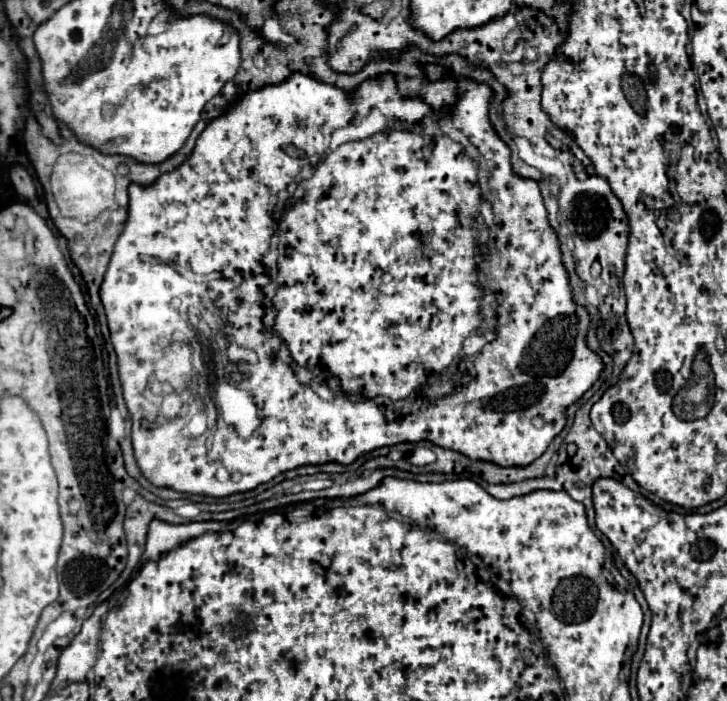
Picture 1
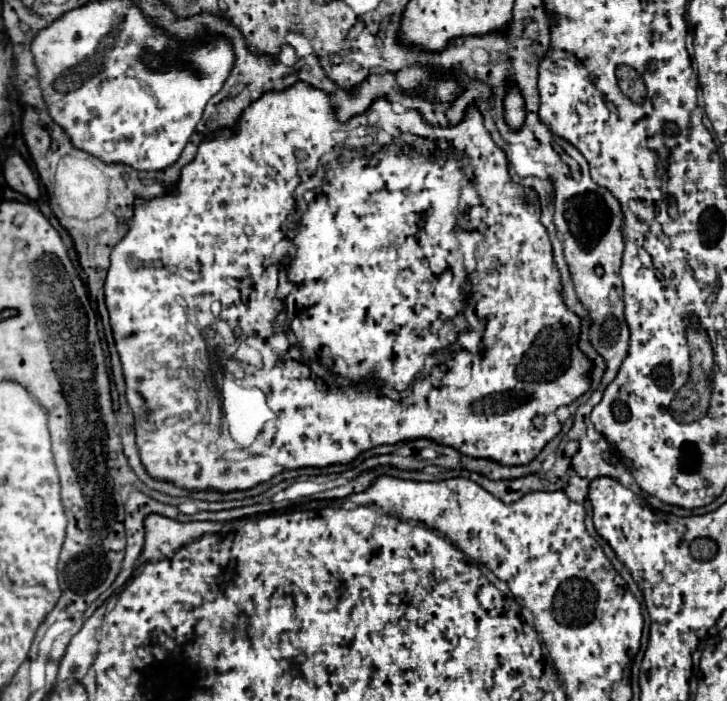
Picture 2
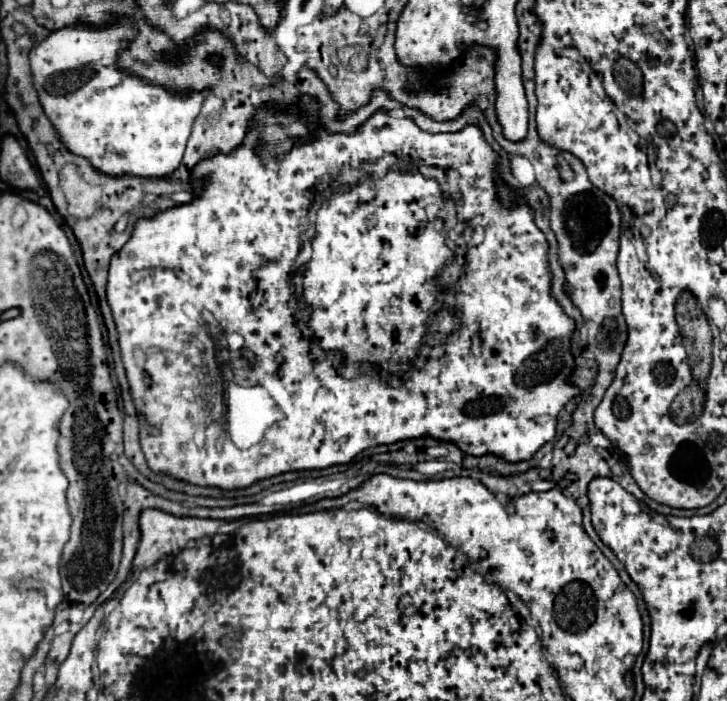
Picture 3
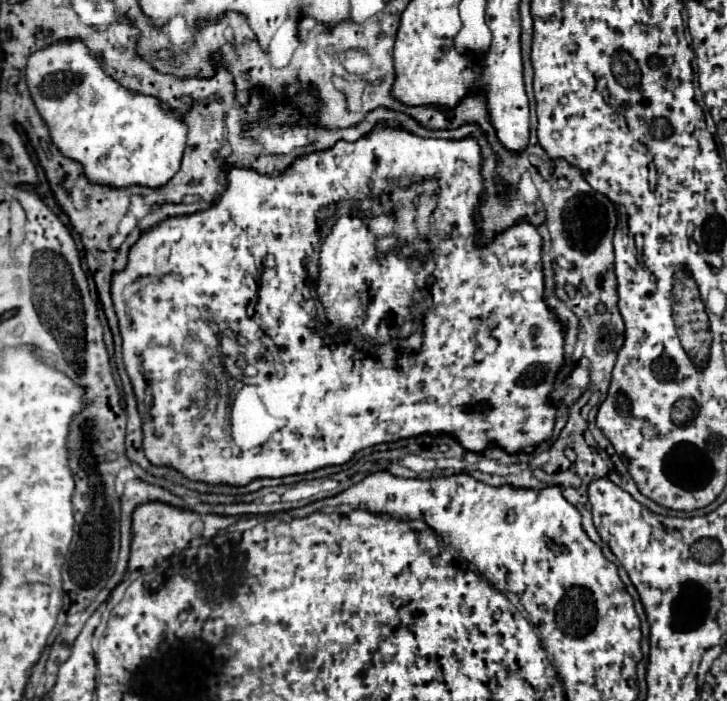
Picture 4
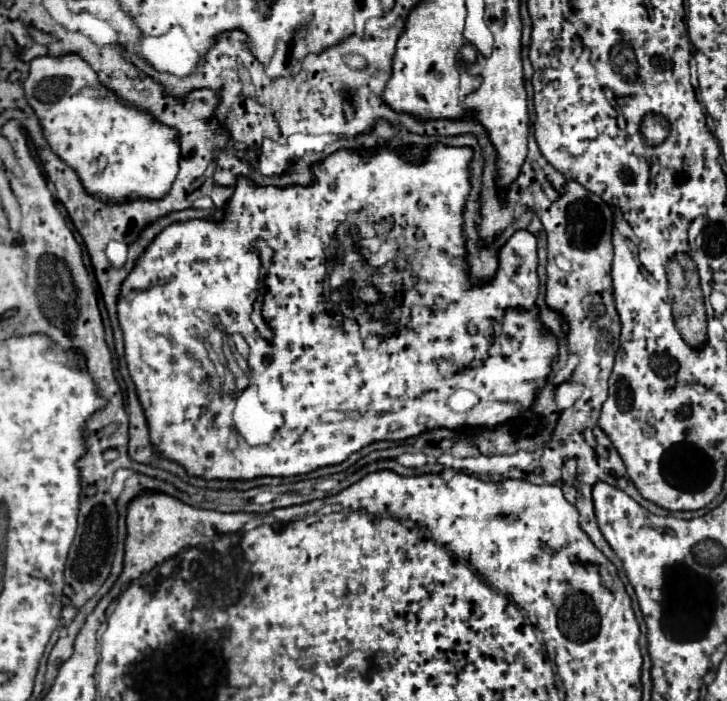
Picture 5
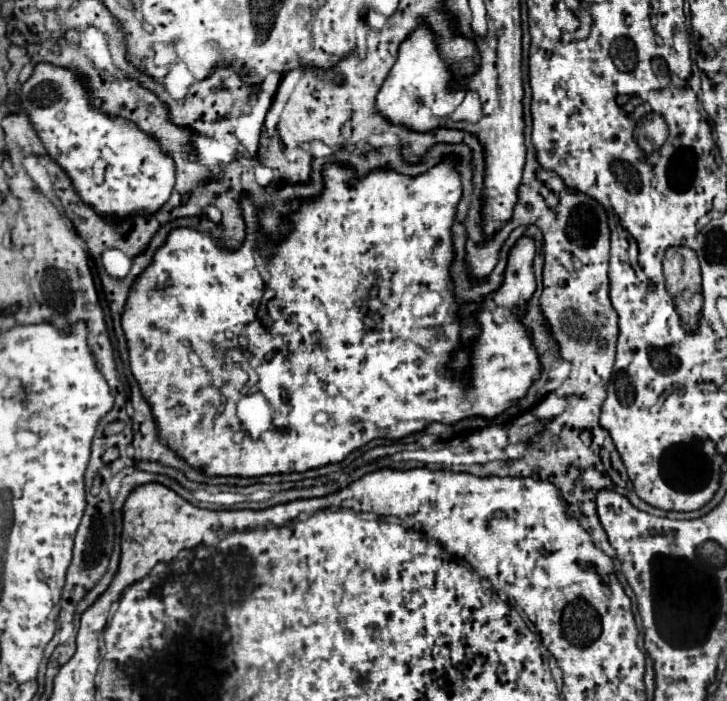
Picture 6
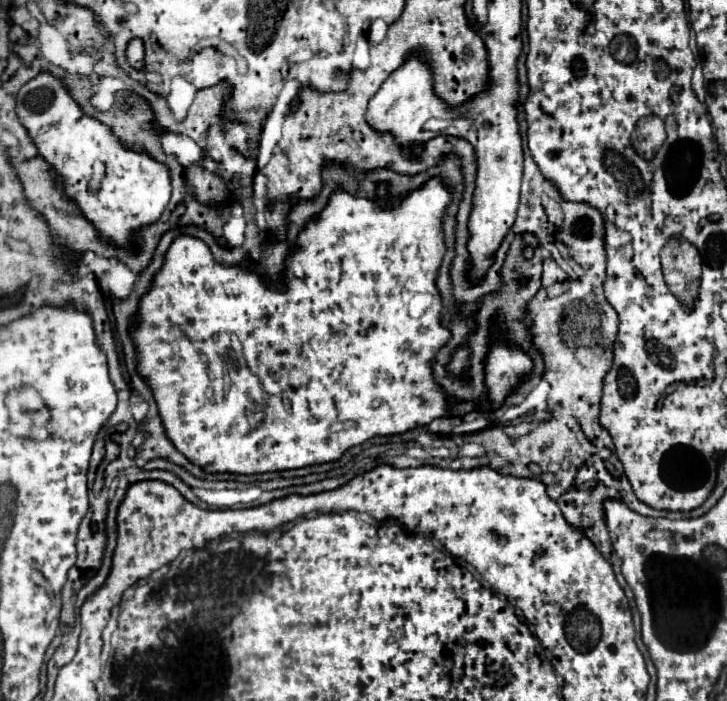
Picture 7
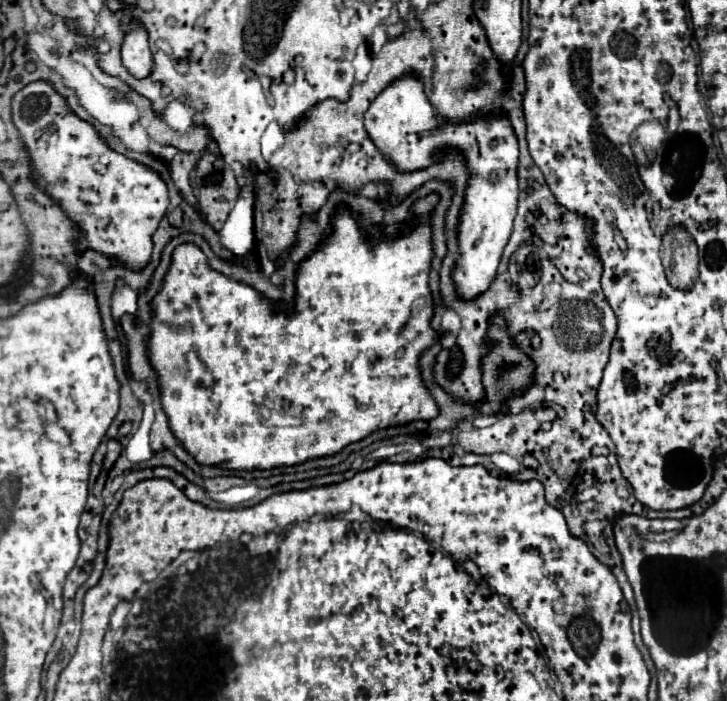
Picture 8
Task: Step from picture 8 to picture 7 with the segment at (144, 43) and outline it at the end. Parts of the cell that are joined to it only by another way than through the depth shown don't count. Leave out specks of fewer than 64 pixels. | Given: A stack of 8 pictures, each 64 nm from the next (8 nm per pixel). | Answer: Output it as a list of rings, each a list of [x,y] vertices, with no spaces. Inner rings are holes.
[[[132,40],[128,44],[128,62],[134,66],[134,68],[144,68],[144,46],[142,46],[142,40]]]

